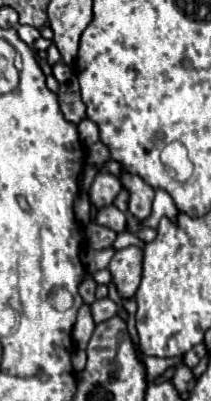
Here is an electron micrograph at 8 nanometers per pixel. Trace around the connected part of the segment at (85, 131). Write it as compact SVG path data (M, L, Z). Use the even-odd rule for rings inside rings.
M84 119L84 121L80 121L80 125L78 125L78 135L80 135L80 139L82 139L82 143L86 145L86 147L90 147L90 145L94 145L100 137L98 137L98 125L94 123L94 121L90 121L90 119Z

